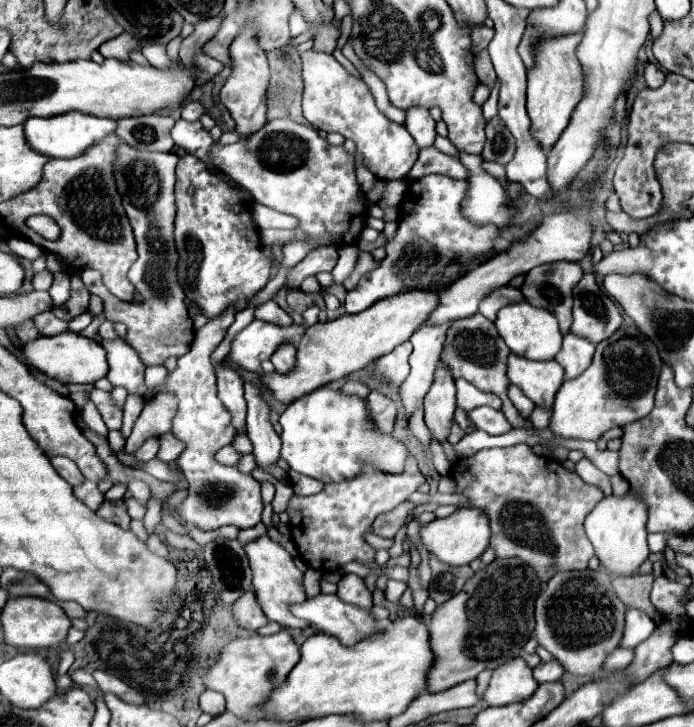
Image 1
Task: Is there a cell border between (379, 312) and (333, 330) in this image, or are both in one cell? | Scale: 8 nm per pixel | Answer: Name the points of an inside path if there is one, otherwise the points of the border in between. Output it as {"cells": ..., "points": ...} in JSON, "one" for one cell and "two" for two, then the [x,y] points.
{"cells":"one","points":[[366,317]]}

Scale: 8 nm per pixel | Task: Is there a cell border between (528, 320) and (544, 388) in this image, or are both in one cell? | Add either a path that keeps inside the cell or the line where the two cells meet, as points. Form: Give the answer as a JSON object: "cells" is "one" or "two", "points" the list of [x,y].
{"cells":"two","points":[[511,353],[515,353],[516,355],[521,355],[522,357],[527,357],[528,359],[536,361],[547,361],[556,358]]}

